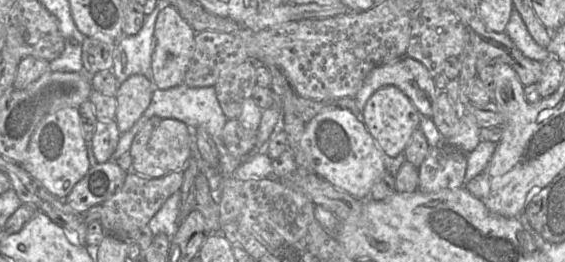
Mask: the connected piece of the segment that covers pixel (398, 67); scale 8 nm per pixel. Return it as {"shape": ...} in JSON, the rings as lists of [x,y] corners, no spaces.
{"shape":[[[407,55],[377,67],[368,74],[362,88],[354,97],[358,111],[363,111],[375,91],[388,85],[399,88],[411,100],[420,117],[432,117],[433,104],[440,91],[426,67]]]}

